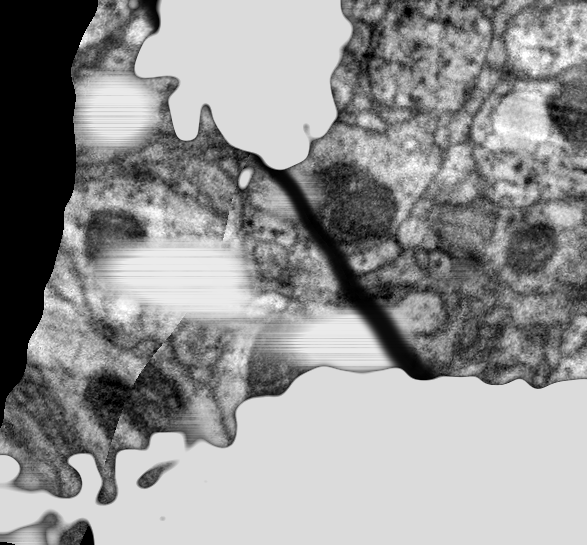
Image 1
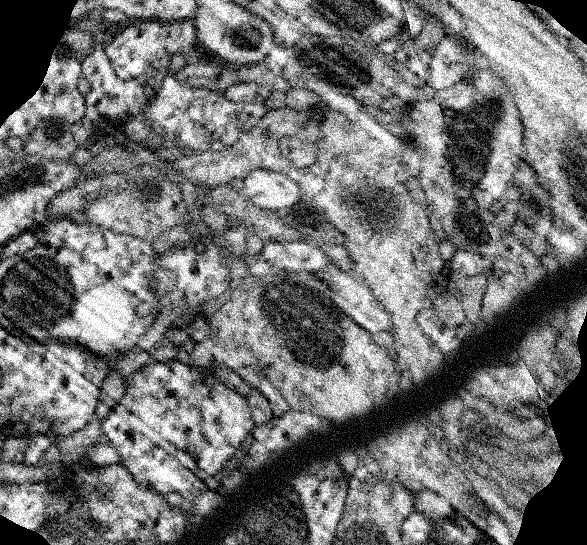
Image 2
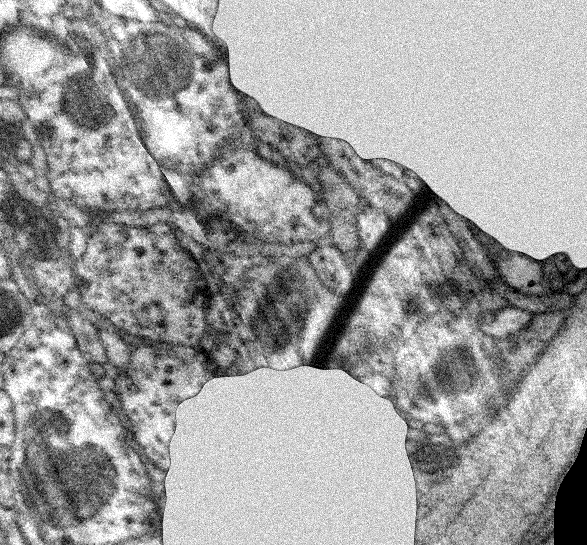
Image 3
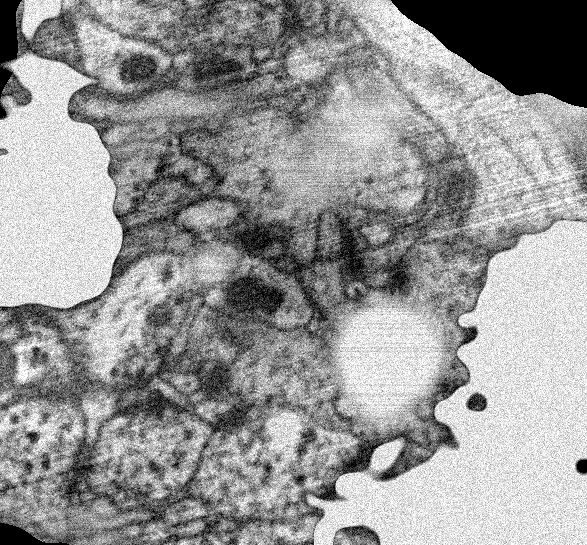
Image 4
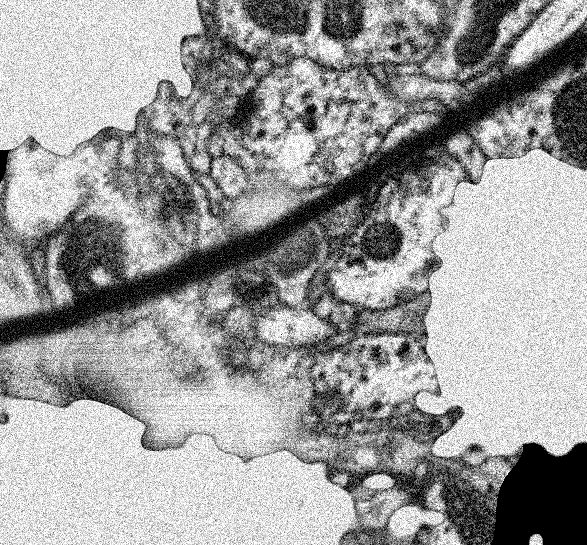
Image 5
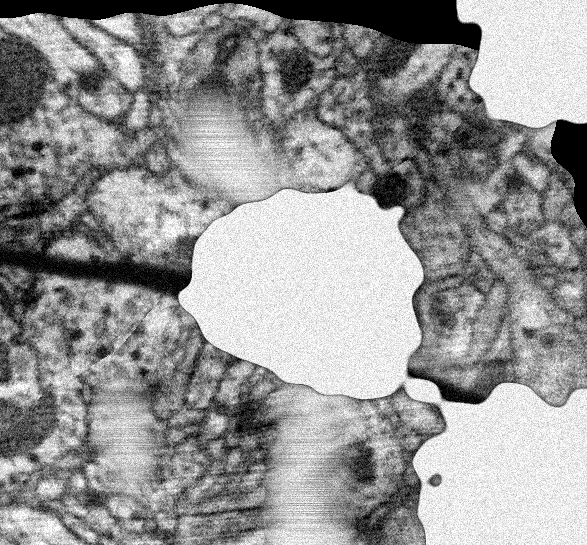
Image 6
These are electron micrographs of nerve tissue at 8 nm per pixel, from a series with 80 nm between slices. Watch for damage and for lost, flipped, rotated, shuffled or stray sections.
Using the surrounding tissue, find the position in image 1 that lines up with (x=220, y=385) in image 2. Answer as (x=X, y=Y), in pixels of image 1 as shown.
(x=404, y=108)

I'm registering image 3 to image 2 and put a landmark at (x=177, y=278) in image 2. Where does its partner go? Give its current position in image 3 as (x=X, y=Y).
(x=248, y=188)

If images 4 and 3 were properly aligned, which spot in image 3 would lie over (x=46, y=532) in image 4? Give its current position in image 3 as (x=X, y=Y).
(x=37, y=205)

